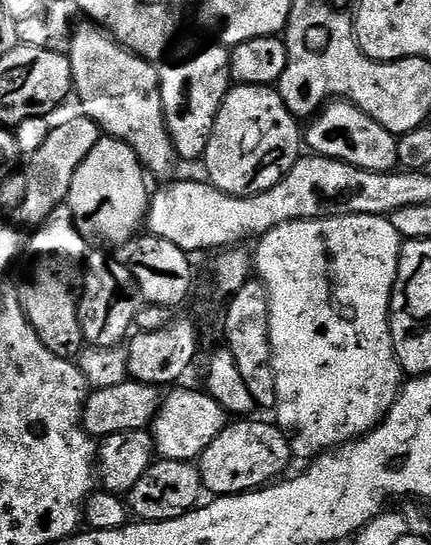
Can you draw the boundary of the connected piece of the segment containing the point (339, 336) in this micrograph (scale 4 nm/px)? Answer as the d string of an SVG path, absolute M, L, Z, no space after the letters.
M339 214L333 218L311 218L287 222L270 232L260 235L255 243L254 274L263 292L264 301L268 304L268 335L270 336L270 352L272 353L272 371L274 372L274 388L276 389L276 405L274 407L275 425L288 437L292 445L293 455L297 459L315 459L317 456L337 449L346 442L352 442L368 434L384 417L396 402L402 385L400 362L392 347L392 333L388 323L388 309L392 303L392 289L396 283L396 273L400 263L400 247L402 239L394 228L391 217L366 216L365 214Z

